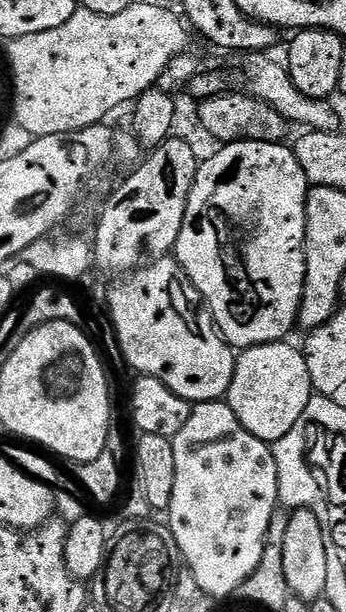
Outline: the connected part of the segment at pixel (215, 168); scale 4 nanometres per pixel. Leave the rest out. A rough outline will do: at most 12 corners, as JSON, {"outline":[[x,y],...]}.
{"outline":[[290,144],[199,166],[173,256],[236,350],[305,291],[309,182]]}

